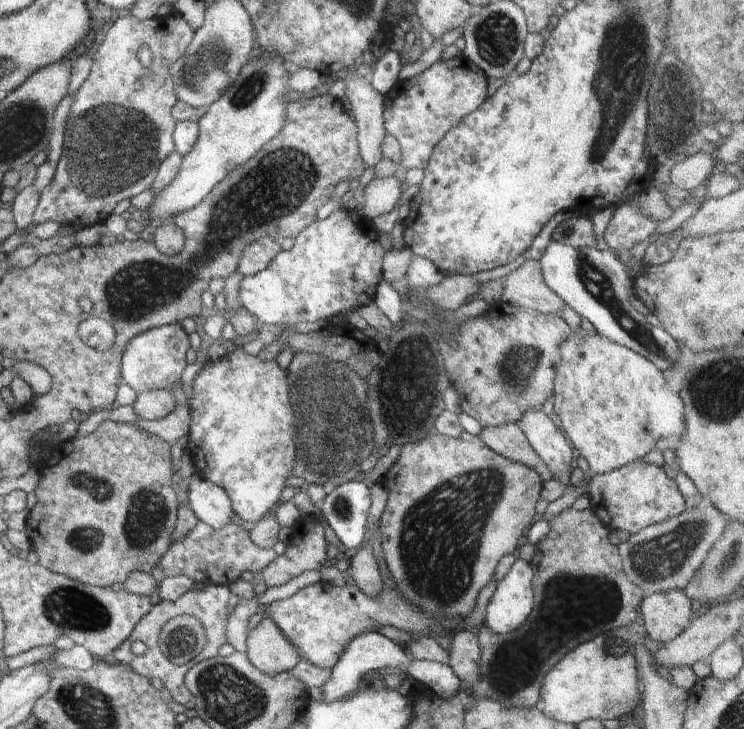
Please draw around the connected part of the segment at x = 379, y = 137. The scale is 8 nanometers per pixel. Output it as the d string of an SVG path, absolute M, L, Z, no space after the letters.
M348 71L343 75L346 83L345 95L350 101L357 126L357 143L359 153L366 167L375 167L382 159L382 143L385 134L384 101L385 95L380 94L370 81L363 76L352 75Z

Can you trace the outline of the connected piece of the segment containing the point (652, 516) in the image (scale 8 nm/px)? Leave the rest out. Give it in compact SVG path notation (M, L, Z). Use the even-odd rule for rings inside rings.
M632 461L609 473L594 475L587 494L592 510L609 528L636 534L651 524L661 523L667 518L682 514L687 506L678 485L657 465Z

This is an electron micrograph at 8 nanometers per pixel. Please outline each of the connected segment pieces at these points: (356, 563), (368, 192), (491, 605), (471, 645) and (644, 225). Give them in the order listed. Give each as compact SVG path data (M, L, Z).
M366 542L363 548L350 557L352 576L356 586L369 597L378 597L383 589L383 580L377 558Z
M376 177L372 179L364 189L363 208L361 213L366 215L370 220L390 212L396 206L402 189L400 181L394 177Z
M517 556L508 573L497 582L486 607L484 624L502 636L526 622L533 609L532 585L533 569L528 561Z
M467 626L460 630L451 639L449 650L450 668L461 681L466 681L469 686L478 680L478 663L481 655L476 630Z
M629 202L616 206L604 233L604 240L614 250L630 250L652 235L658 223L651 221Z

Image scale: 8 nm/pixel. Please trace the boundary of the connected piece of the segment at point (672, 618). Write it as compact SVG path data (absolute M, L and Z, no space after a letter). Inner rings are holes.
M678 589L644 595L640 606L643 634L648 634L660 646L673 641L696 615L691 604L684 591Z

